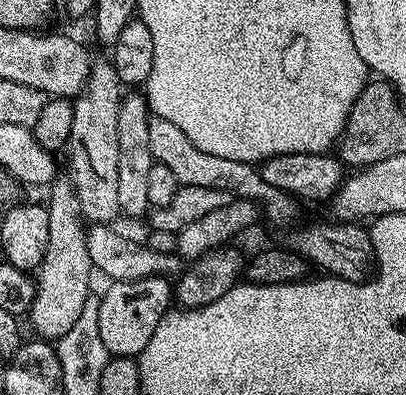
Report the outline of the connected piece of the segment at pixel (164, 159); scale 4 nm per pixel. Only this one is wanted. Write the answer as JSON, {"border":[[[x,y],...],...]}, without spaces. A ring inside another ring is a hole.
{"border":[[[152,116],[149,120],[149,151],[158,164],[169,167],[169,171],[177,175],[180,186],[213,187],[214,190],[225,191],[233,197],[254,201],[261,204],[262,214],[273,221],[289,218],[295,211],[295,205],[297,206],[290,194],[278,191],[266,183],[252,162],[224,159],[209,155],[209,151],[201,151],[201,147],[193,147],[193,143],[185,139],[185,134],[177,131],[177,127],[173,127],[173,123],[169,123],[169,119],[164,117]]]}

